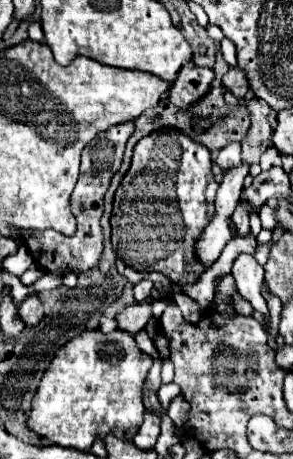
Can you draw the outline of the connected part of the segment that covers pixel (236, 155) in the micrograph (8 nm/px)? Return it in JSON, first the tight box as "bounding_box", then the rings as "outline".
{"bounding_box":[216,145,242,171],"outline":[[[226,145],[226,149],[216,153],[216,163],[220,169],[228,171],[238,165],[242,165],[242,155],[240,155],[240,145]]]}

